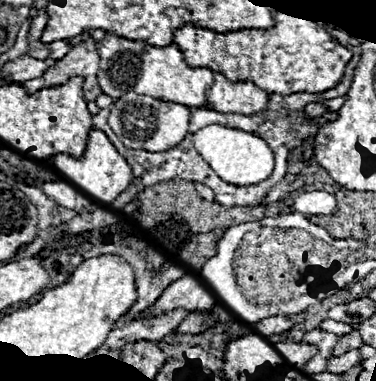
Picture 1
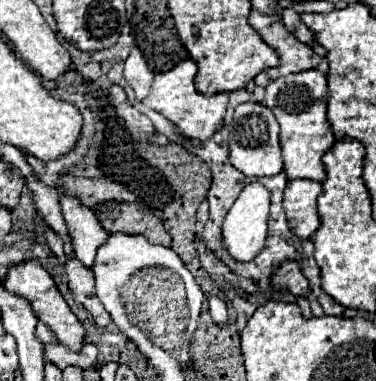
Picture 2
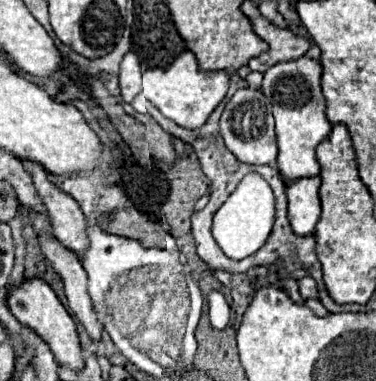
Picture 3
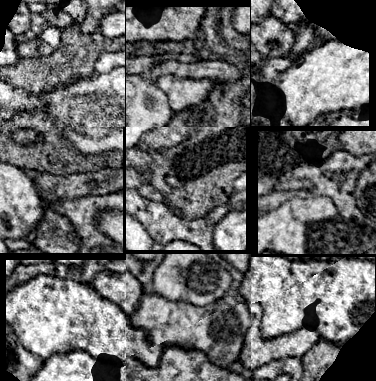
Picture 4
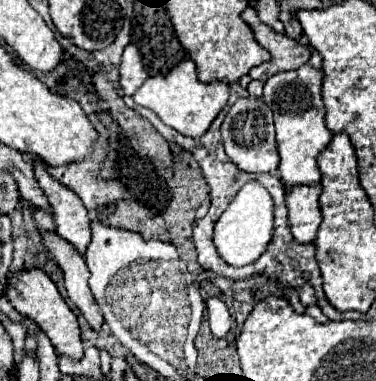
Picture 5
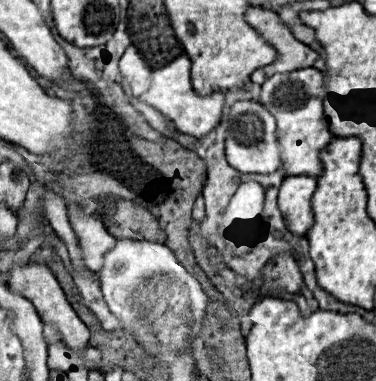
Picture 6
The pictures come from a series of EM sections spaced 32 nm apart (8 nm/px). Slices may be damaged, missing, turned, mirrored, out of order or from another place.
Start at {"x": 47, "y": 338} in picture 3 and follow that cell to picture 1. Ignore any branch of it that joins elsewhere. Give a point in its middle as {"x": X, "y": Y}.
{"x": 249, "y": 359}

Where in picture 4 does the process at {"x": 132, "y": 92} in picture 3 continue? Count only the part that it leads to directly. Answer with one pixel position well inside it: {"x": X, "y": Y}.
{"x": 310, "y": 211}

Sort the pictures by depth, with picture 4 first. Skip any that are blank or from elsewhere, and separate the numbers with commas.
4, 6, 2, 1, 5, 3

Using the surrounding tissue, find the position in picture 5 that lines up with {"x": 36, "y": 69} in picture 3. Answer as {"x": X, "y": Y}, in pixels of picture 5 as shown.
{"x": 36, "y": 61}

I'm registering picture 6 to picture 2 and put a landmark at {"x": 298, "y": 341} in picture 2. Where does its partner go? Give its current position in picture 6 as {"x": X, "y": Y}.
{"x": 293, "y": 337}

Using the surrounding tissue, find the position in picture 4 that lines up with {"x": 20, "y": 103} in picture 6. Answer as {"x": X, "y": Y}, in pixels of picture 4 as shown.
{"x": 325, "y": 86}

